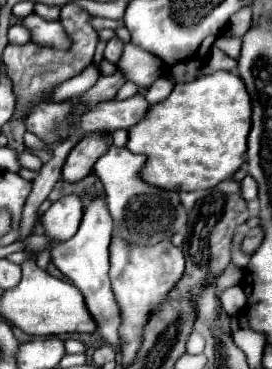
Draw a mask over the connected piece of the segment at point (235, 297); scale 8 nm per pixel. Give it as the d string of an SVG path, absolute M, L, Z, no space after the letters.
M231 286L227 288L223 294L221 294L221 304L223 304L223 310L229 314L229 316L235 316L239 314L245 304L247 304L247 298L243 294L243 288L241 286Z

